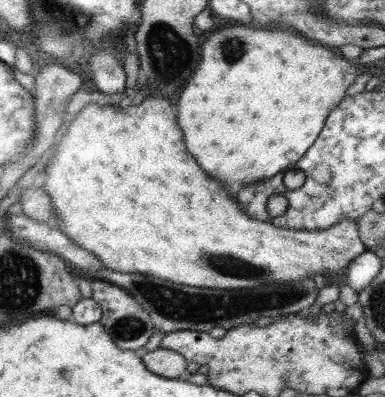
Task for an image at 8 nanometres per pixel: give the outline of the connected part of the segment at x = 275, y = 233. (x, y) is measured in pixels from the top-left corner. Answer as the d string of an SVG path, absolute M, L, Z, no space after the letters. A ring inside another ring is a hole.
M147 94L147 98L139 104L139 106L128 105L126 102L119 106L99 106L90 103L85 106L76 118L67 125L68 129L59 148L55 150L53 156L53 164L47 165L45 182L42 186L49 195L53 208L58 216L57 228L63 231L75 244L81 248L92 252L102 263L104 268L114 270L115 272L123 272L125 274L141 273L144 275L155 276L160 280L169 280L175 284L186 284L197 288L223 288L223 289L239 289L239 288L255 288L257 286L267 286L268 284L285 284L286 282L295 282L308 276L313 277L317 274L341 274L349 263L357 258L366 250L366 245L358 235L358 226L355 220L342 220L325 230L295 230L290 228L281 228L274 224L254 219L246 212L239 208L238 201L234 201L233 197L221 186L221 182L213 180L211 176L207 176L207 172L195 162L195 158L187 152L185 142L183 142L183 133L177 126L177 117L171 110L169 100L161 98L160 94Z

